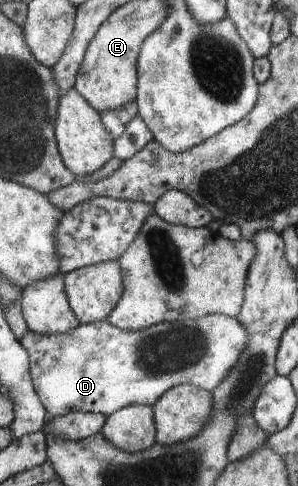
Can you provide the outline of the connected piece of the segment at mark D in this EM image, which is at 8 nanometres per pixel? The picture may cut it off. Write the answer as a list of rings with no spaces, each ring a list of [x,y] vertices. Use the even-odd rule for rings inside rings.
[[[212,313],[204,317],[200,316],[198,319],[188,319],[174,322],[163,322],[147,329],[137,331],[127,331],[120,327],[113,325],[110,321],[98,321],[95,323],[88,323],[80,325],[78,328],[71,330],[67,333],[43,335],[34,332],[30,329],[24,336],[19,340],[24,348],[29,350],[29,357],[31,362],[31,375],[35,389],[37,390],[38,396],[40,396],[42,404],[48,410],[50,416],[67,415],[68,413],[85,412],[85,413],[100,413],[104,416],[112,416],[114,412],[124,407],[132,405],[152,405],[156,404],[157,400],[162,398],[162,395],[166,391],[169,391],[175,386],[193,384],[198,385],[198,388],[206,389],[211,393],[219,385],[222,384],[223,380],[226,380],[226,375],[229,374],[230,370],[237,364],[237,360],[243,354],[246,346],[249,344],[249,336],[247,335],[246,328],[242,326],[234,317],[227,317],[220,313]]]

